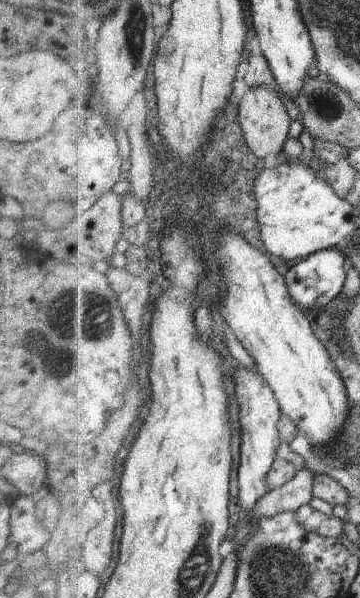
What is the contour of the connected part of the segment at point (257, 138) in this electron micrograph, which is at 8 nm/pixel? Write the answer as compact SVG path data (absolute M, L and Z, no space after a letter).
M262 86L250 89L240 102L239 118L248 146L256 156L264 158L267 154L279 155L283 152L291 136L294 120L289 116L285 102L273 88Z

